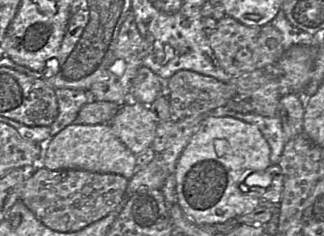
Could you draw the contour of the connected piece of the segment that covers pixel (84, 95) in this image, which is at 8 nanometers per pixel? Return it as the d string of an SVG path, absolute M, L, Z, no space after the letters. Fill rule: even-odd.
M56 89L59 113L52 123L50 136L56 136L67 126L73 124L80 109L91 101L89 92L82 89Z

